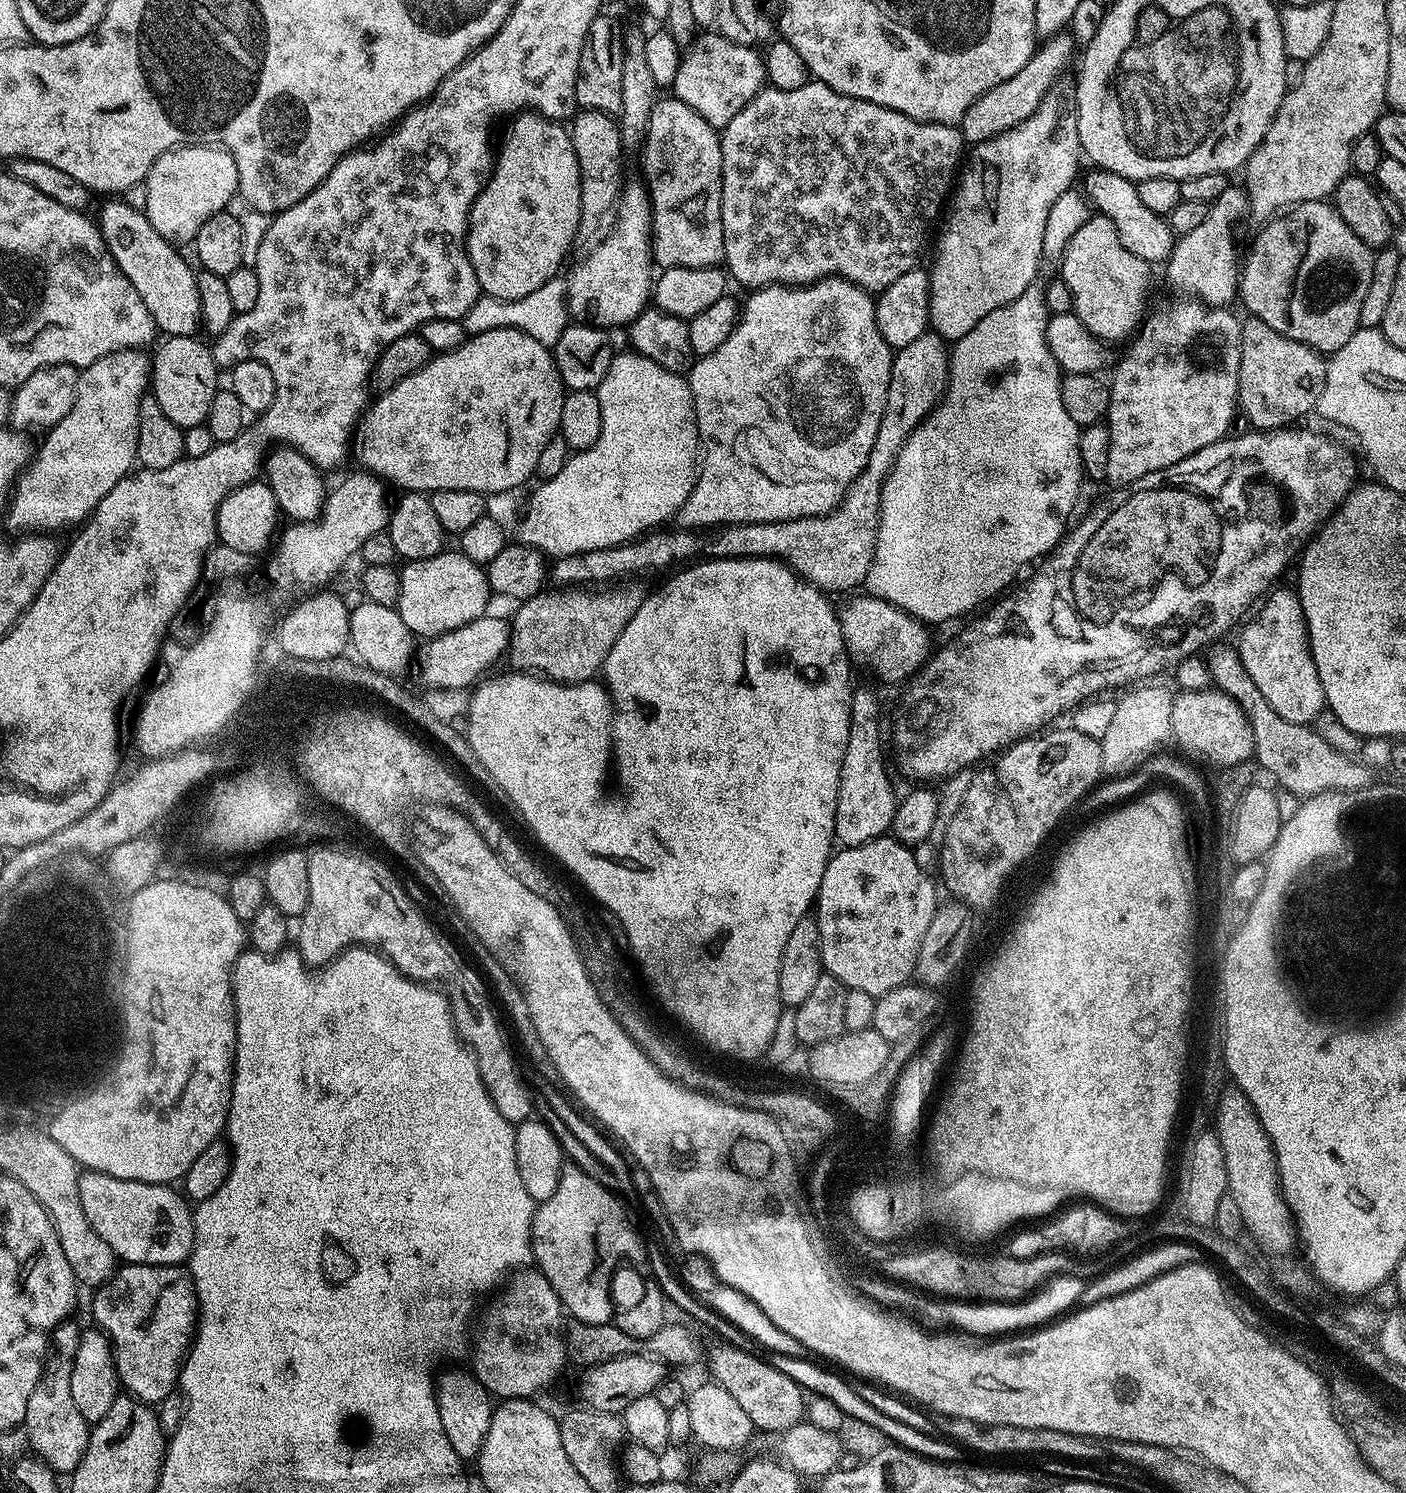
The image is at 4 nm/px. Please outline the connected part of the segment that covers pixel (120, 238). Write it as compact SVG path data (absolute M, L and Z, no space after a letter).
M112 198L100 212L98 227L110 254L138 290L138 298L146 302L157 327L168 336L190 336L201 327L200 299L196 285L196 272L148 221L148 213L132 208L123 199Z

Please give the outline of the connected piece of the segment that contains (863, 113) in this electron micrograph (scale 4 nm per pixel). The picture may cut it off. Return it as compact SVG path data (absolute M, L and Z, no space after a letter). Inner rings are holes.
M809 82L806 86L798 86L798 90L778 90L768 86L759 91L720 132L720 149L722 150L723 263L728 264L726 272L731 279L733 276L738 283L745 284L748 290L755 290L767 288L769 284L811 286L818 280L839 278L857 284L869 294L879 294L898 278L902 278L902 274L917 267L919 260L916 259L924 248L924 231L927 230L928 223L935 218L940 203L942 208L953 187L954 177L961 167L962 157L966 152L966 145L963 136L960 135L959 127L951 124L922 124L919 120L910 118L898 110L878 106L869 100L850 98L819 82Z

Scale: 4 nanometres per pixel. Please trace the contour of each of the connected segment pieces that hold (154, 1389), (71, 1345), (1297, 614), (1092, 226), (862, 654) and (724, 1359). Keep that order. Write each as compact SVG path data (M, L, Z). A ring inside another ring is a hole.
M124 1264L95 1289L92 1316L112 1342L116 1375L127 1395L157 1406L178 1388L180 1369L196 1335L198 1305L192 1273L178 1264Z
M72 1323L60 1324L52 1332L44 1368L40 1372L38 1386L34 1386L34 1394L30 1394L30 1402L26 1402L26 1418L22 1425L23 1431L28 1431L29 1446L36 1451L35 1459L47 1464L56 1474L70 1474L80 1465L90 1431L88 1420L82 1418L70 1395L70 1374L74 1374L74 1358L82 1335L82 1328Z
M1273 587L1263 597L1262 603L1255 609L1256 617L1239 629L1238 651L1246 674L1254 678L1254 686L1262 690L1273 710L1286 718L1286 722L1311 725L1326 708L1322 682L1314 666L1312 647L1308 641L1308 620L1304 617L1300 597L1293 589L1291 592L1280 587Z
M1099 214L1089 215L1087 222L1072 235L1065 246L1060 262L1059 275L1072 291L1072 311L1086 326L1086 330L1090 330L1090 334L1099 340L1113 342L1112 340L1120 340L1123 336L1131 337L1139 329L1146 316L1144 307L1148 304L1150 266L1138 258L1138 254L1130 254L1130 250L1122 246L1122 238L1118 238L1118 230L1110 218Z
M860 594L849 595L845 599L849 600L838 608L840 630L849 661L859 671L861 668L862 671L869 672L888 684L914 675L919 668L921 671L930 659L929 629L890 602L879 600L871 594L856 595Z
M716 1342L708 1352L708 1372L722 1390L734 1397L750 1417L753 1429L779 1434L801 1423L806 1412L806 1396L801 1387L786 1374L780 1373L767 1359L759 1360L755 1351L748 1351L725 1342Z

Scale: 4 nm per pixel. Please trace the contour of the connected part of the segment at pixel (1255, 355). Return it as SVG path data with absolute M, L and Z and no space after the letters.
M1255 318L1241 323L1238 404L1241 409L1244 407L1253 429L1286 428L1295 425L1299 416L1308 411L1311 413L1322 394L1322 386L1326 386L1327 369L1325 357L1308 344L1298 342Z

